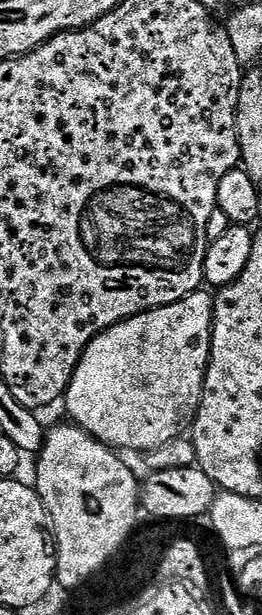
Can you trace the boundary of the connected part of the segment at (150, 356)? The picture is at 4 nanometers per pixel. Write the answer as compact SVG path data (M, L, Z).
M207 290L195 291L187 295L182 301L171 303L165 307L159 307L153 311L144 311L141 315L130 317L110 329L106 329L98 337L90 341L90 345L84 350L78 365L76 366L75 377L68 387L68 394L64 396L63 406L68 406L67 418L77 427L95 436L100 443L115 449L117 452L140 451L147 453L158 449L158 445L166 445L170 441L181 438L182 433L187 432L192 426L192 420L196 418L196 411L204 396L204 375L208 369L208 362L212 353L212 308L214 306L213 296Z

